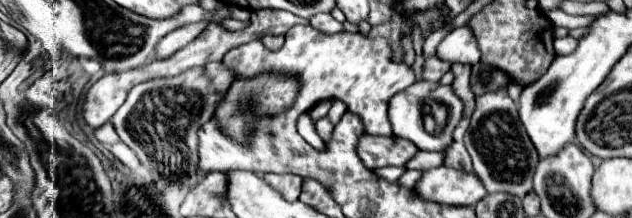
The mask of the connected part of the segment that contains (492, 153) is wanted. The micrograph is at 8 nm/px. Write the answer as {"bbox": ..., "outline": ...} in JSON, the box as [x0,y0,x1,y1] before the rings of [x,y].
{"bbox":[466,89,540,197],"outline":[[[506,89],[488,91],[476,97],[476,109],[466,133],[466,149],[472,157],[474,173],[484,181],[488,193],[502,191],[524,197],[532,189],[532,175],[540,157],[518,117],[516,103],[508,97]]]}

